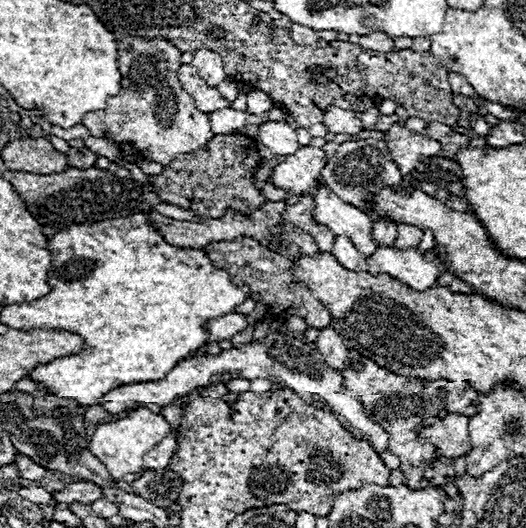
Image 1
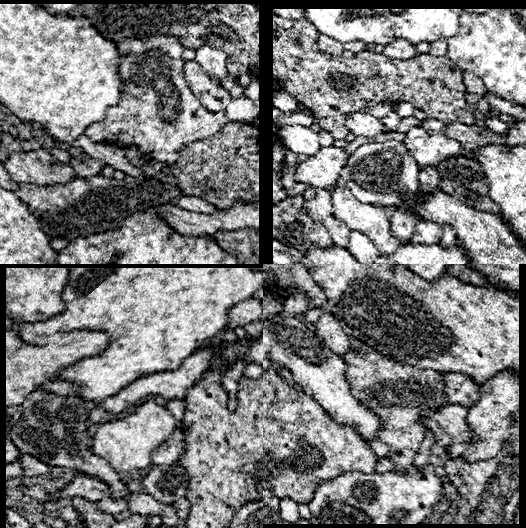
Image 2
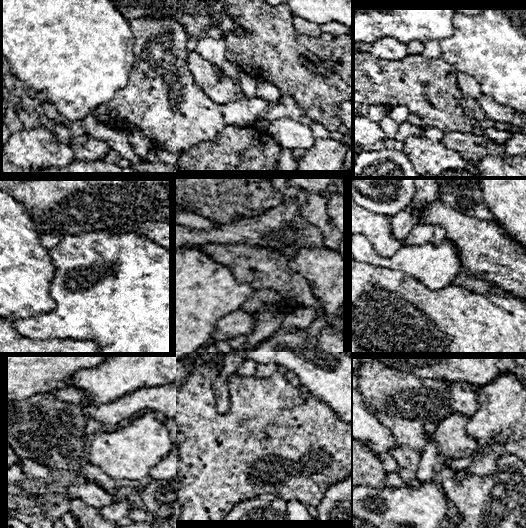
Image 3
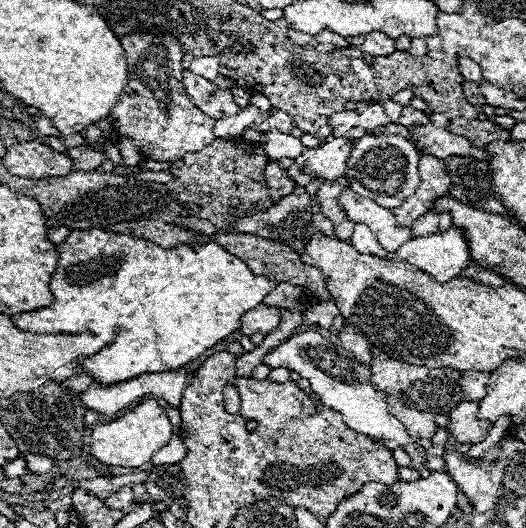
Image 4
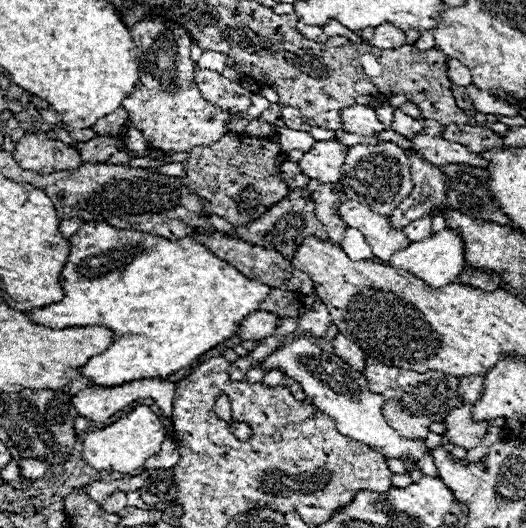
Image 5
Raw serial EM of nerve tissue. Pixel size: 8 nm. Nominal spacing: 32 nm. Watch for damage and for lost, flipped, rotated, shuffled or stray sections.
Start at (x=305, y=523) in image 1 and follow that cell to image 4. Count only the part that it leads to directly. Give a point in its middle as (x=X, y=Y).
(x=309, y=523)

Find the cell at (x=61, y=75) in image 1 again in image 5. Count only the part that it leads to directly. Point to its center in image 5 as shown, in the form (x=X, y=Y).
(x=56, y=43)

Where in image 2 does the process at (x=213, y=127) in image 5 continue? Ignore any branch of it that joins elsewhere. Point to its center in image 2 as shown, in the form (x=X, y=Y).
(x=156, y=113)

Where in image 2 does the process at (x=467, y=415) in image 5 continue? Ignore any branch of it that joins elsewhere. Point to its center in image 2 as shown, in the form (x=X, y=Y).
(x=448, y=424)

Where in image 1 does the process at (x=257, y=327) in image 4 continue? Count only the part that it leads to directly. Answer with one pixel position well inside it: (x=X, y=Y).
(x=221, y=329)

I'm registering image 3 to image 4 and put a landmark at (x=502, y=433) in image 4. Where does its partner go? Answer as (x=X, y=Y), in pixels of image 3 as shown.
(x=494, y=445)

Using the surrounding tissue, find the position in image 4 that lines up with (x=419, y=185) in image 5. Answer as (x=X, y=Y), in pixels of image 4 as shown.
(x=428, y=179)

